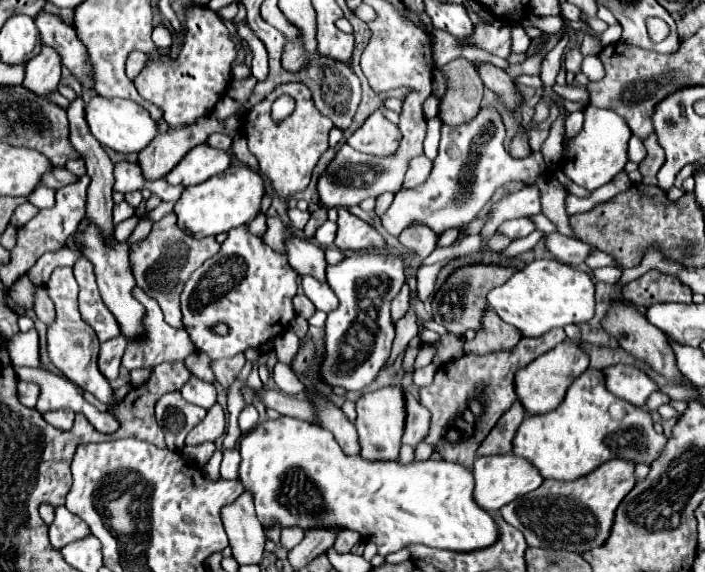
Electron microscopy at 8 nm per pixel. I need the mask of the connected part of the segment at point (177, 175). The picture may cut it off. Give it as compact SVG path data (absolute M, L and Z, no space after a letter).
M199 144L189 150L183 160L165 176L165 180L173 186L191 186L209 180L211 176L225 172L229 168L231 156L223 150L215 150L207 144Z

